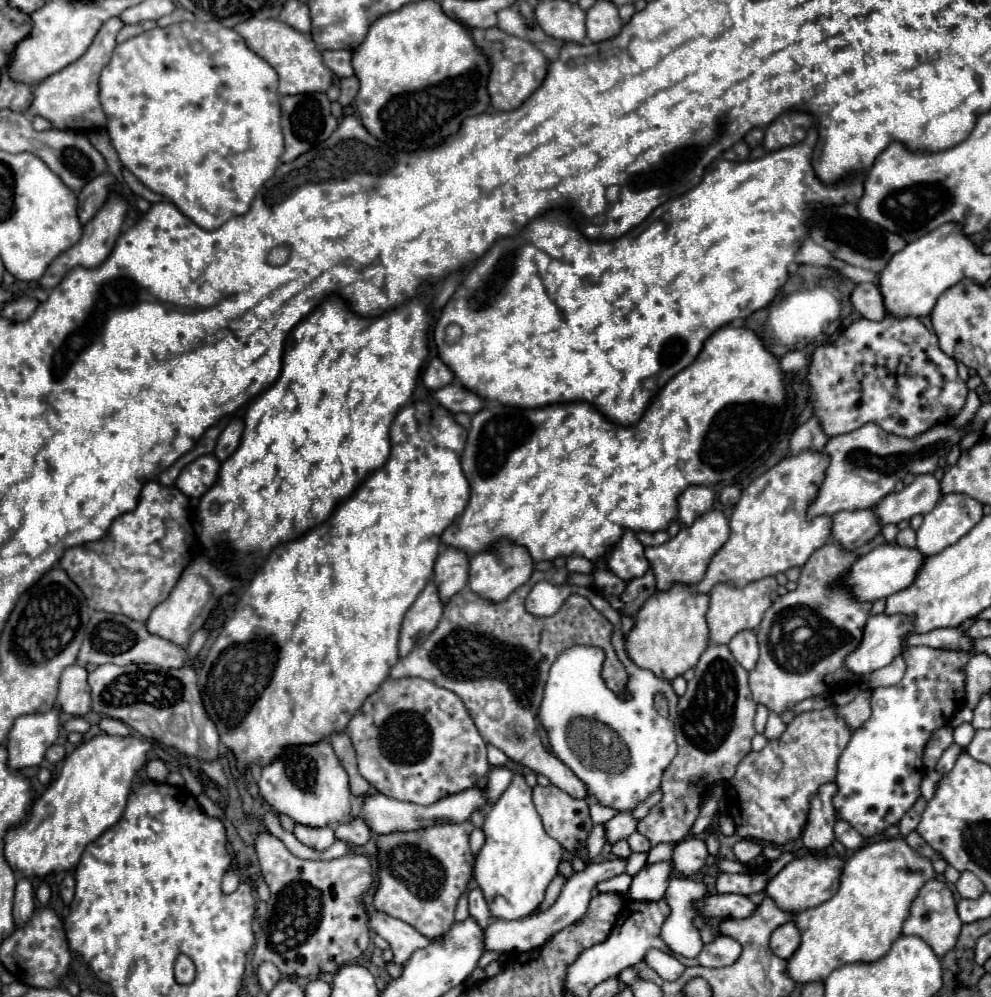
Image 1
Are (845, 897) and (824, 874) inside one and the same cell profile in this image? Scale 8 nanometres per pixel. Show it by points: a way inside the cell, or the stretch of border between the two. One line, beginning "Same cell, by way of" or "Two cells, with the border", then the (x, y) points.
Two cells, with the border (796, 914), (802, 910), (819, 906), (836, 894), (840, 887), (841, 871), (844, 869), (845, 860)

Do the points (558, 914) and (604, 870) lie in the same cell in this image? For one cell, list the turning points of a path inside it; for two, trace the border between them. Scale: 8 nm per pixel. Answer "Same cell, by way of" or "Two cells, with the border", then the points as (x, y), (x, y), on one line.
Same cell, by way of (575, 884)

